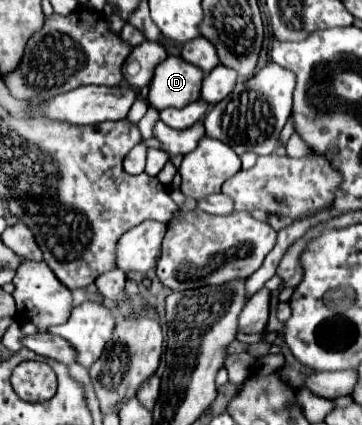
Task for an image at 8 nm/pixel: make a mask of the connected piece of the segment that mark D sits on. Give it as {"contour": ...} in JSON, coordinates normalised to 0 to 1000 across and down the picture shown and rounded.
{"contour":[[[467,129],[428,162],[406,238],[434,261],[461,252],[500,256],[555,228],[561,181],[566,172],[550,158],[517,148],[494,129]]]}

